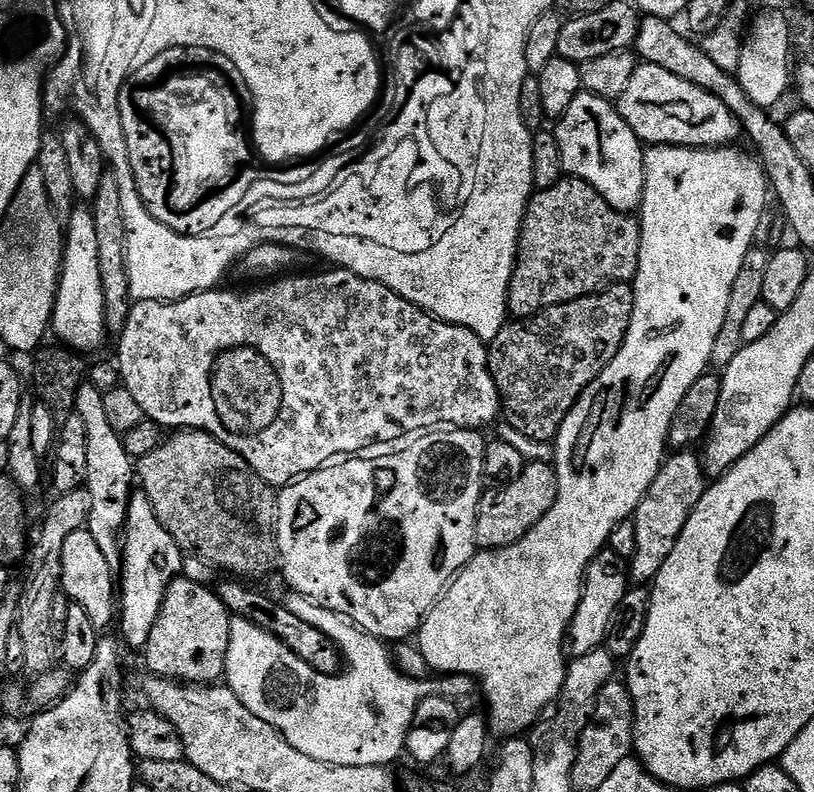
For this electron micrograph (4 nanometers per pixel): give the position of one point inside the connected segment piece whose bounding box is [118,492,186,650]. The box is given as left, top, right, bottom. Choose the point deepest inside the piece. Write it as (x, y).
(152, 560)

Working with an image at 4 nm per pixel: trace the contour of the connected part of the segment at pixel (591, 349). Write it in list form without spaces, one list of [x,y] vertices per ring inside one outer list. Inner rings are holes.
[[[612,284],[589,296],[578,298],[558,306],[543,308],[538,314],[525,320],[513,319],[487,345],[488,369],[500,392],[500,402],[506,420],[528,438],[538,442],[555,441],[566,414],[578,402],[580,395],[602,374],[602,370],[616,357],[626,334],[630,330],[630,318],[634,314],[633,285]]]

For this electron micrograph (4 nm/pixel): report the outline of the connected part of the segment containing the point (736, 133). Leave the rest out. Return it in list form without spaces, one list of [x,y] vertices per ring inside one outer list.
[[[637,63],[630,83],[622,90],[618,107],[626,126],[630,126],[636,137],[648,146],[673,144],[683,148],[722,148],[735,145],[739,141],[736,139],[742,136],[740,121],[726,110],[722,101],[694,86],[694,82],[686,82],[686,78],[678,78],[678,74],[662,70],[662,66]]]

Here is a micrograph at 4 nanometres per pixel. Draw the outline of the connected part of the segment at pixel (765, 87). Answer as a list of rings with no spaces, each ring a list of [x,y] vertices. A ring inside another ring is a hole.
[[[768,6],[751,17],[743,37],[737,80],[752,102],[760,108],[773,109],[792,84],[790,22],[782,9]]]

